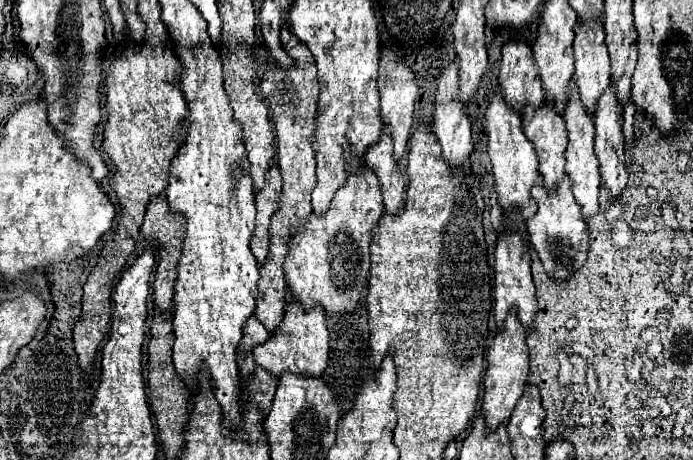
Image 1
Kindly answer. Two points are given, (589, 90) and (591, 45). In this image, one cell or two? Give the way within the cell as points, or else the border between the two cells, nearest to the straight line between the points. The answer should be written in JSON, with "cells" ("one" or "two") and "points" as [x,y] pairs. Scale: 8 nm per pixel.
{"cells":"one","points":[[592,68]]}

